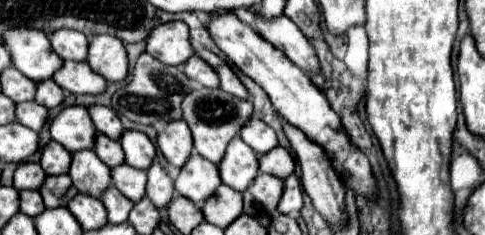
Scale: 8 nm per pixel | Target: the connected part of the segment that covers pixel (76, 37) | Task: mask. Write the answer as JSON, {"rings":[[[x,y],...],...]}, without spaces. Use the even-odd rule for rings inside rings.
{"rings":[[[60,29],[58,33],[50,35],[52,49],[62,59],[72,61],[86,61],[88,59],[88,39],[84,33],[72,31],[72,29]]]}

